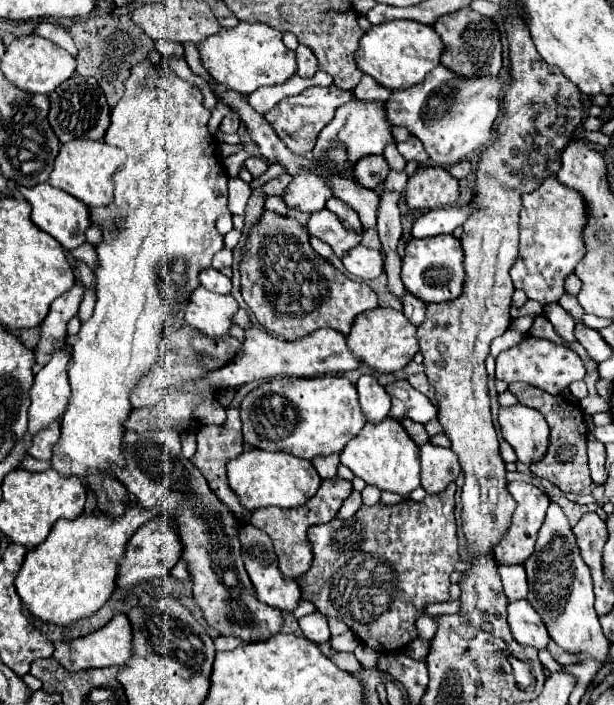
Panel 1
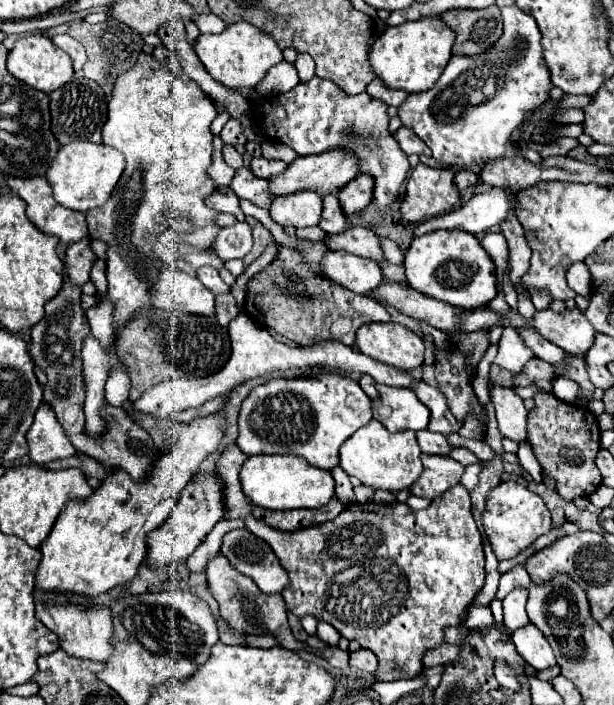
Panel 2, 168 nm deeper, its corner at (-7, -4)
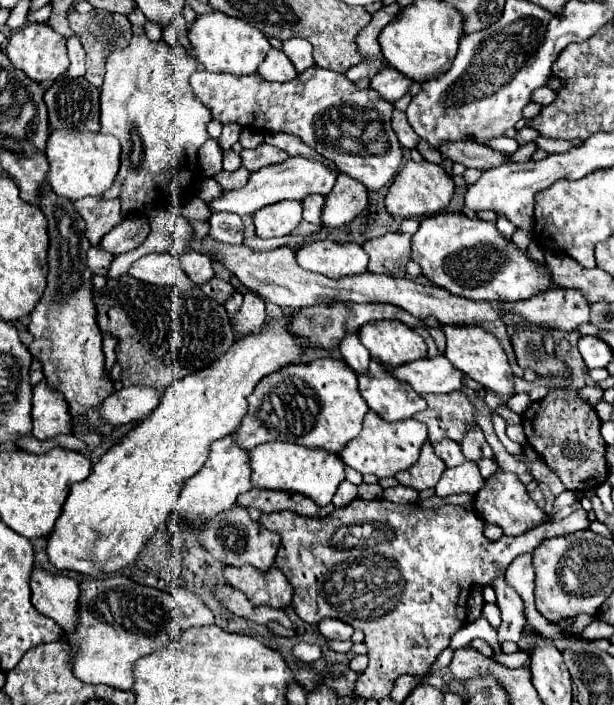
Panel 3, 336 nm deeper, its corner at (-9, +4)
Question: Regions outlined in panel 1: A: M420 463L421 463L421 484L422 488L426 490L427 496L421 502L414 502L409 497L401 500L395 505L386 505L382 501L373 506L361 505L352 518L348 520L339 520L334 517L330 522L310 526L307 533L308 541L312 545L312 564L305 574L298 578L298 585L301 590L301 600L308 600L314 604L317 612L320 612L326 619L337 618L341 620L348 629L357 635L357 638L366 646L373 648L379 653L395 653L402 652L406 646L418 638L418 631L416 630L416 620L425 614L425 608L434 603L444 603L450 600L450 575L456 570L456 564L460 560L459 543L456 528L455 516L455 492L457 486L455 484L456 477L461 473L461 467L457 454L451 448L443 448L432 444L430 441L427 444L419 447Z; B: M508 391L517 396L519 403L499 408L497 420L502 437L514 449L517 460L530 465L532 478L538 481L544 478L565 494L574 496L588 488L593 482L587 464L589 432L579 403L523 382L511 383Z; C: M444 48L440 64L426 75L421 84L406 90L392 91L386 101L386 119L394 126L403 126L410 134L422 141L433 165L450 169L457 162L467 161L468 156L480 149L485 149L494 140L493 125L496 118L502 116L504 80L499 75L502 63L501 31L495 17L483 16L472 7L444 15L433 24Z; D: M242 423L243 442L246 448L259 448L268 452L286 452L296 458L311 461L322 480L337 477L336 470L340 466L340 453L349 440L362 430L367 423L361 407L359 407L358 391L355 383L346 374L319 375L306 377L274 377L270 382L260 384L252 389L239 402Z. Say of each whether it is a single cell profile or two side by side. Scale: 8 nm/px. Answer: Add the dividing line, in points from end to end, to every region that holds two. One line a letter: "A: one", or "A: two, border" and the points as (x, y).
A: two, border (454, 481), (451, 481), (441, 491), (427, 494)
B: two, border (519, 403), (533, 407), (543, 417), (549, 430), (545, 454), (530, 465)
C: two, border (441, 62), (451, 71), (465, 77), (483, 74), (498, 75)
D: two, border (339, 455), (333, 453), (316, 456), (311, 461)

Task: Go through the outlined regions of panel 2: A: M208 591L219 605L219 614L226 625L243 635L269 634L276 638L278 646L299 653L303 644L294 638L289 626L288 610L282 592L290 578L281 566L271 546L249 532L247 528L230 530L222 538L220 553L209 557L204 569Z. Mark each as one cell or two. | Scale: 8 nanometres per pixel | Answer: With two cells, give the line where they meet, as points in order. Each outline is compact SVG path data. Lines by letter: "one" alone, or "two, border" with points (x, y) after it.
A: two, border (220, 553), (264, 593), (281, 594)

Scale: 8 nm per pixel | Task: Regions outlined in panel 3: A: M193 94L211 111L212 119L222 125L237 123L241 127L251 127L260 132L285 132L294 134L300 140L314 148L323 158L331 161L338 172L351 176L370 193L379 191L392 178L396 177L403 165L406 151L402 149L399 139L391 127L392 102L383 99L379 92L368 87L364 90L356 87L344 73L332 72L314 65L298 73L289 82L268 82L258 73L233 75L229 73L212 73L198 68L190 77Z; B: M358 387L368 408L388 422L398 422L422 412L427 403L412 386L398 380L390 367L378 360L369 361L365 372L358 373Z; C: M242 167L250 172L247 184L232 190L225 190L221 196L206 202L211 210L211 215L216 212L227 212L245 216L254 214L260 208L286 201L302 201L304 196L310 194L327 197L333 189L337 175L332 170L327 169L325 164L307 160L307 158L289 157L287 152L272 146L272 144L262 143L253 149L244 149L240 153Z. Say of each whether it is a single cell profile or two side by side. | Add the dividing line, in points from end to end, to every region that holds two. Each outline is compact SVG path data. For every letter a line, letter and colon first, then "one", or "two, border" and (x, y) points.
A: one
B: one
C: two, border (289, 157), (278, 163), (266, 165), (250, 172)

